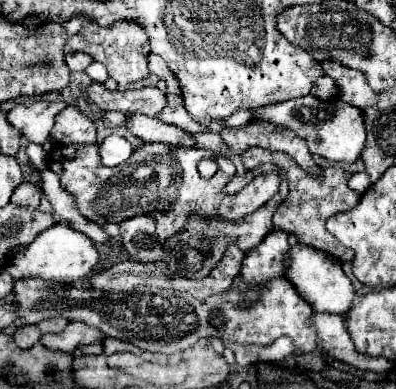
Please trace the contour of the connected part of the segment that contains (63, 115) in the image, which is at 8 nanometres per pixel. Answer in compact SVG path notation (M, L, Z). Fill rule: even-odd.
M66 107L56 115L50 139L58 145L92 145L96 143L96 127L76 107Z

